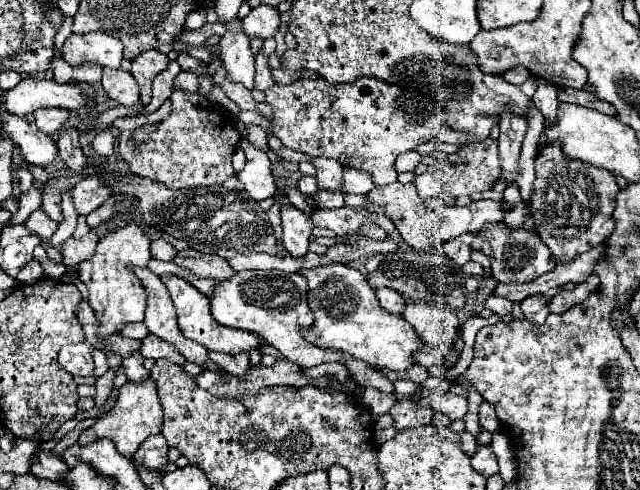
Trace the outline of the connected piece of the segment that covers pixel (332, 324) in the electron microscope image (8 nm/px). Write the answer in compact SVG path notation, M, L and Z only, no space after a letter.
M341 263L299 269L309 283L307 301L315 315L315 323L303 331L305 339L323 349L337 349L361 359L369 365L385 367L391 371L405 371L411 363L411 353L421 347L417 333L403 317L391 315L379 307L375 291L367 285L367 279L357 271Z

